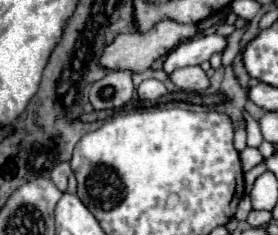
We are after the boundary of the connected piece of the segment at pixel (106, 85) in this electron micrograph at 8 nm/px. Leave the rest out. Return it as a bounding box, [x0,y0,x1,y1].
[90,70,134,110]

